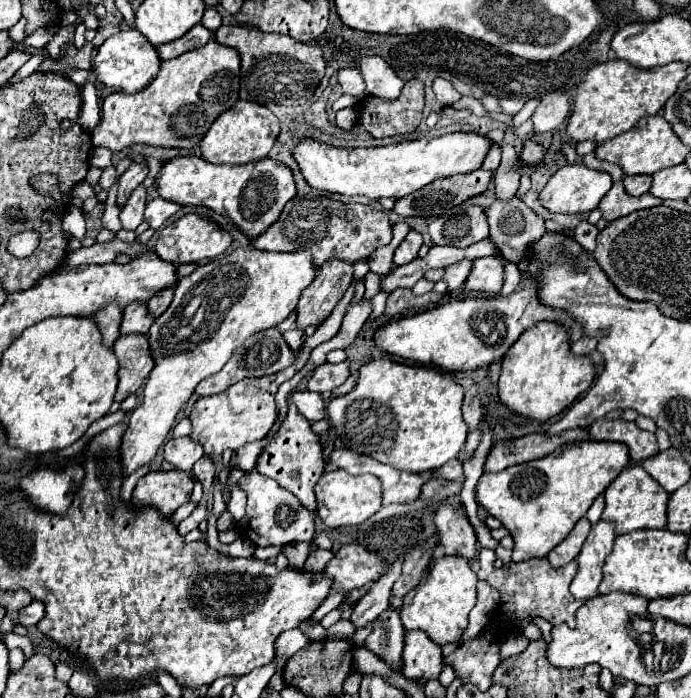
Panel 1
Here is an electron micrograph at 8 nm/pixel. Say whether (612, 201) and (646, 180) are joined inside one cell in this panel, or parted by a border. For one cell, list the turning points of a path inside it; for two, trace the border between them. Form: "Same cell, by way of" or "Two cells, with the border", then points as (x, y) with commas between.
Two cells, with the border (623, 180), (624, 187), (628, 195), (634, 197), (641, 197), (642, 195), (648, 194), (650, 192)

